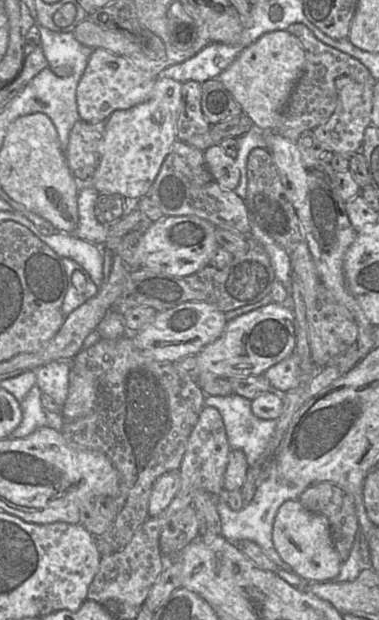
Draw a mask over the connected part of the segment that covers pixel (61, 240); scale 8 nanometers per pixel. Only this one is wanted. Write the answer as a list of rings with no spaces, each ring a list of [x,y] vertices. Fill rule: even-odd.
[[[39,232],[39,239],[60,257],[70,258],[81,265],[96,284],[102,283],[103,253],[99,245],[80,239],[72,233],[64,232],[57,232],[47,237]]]

